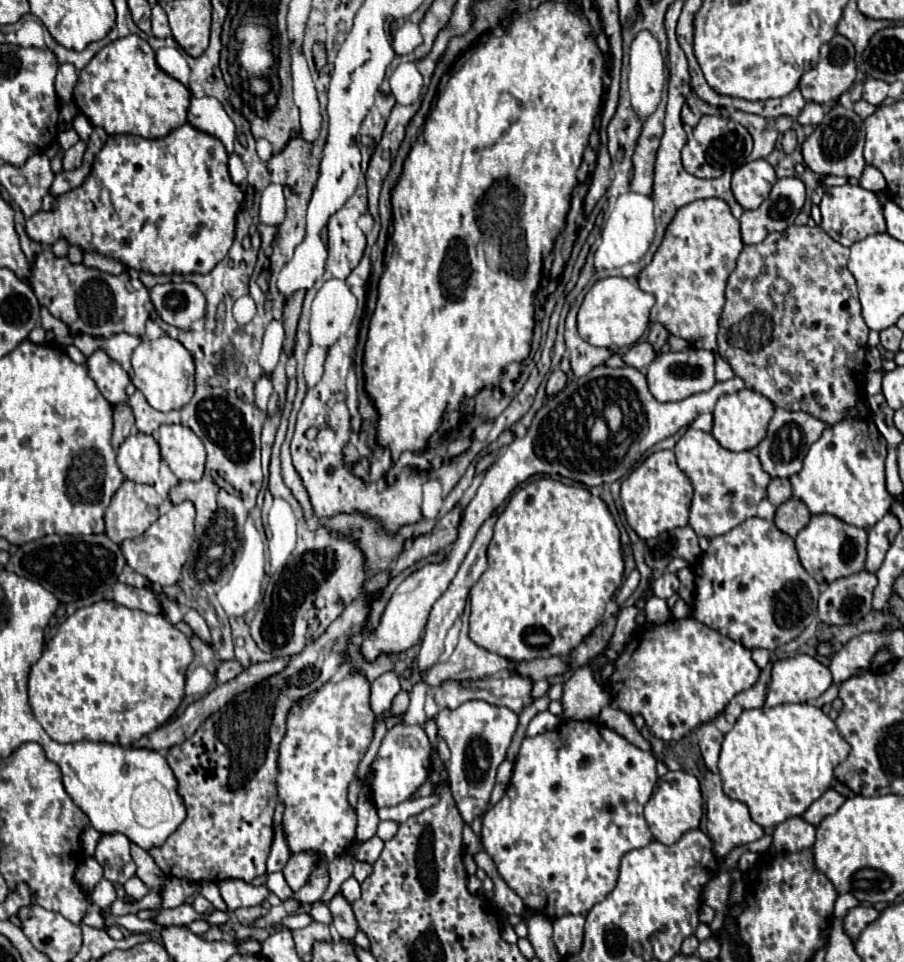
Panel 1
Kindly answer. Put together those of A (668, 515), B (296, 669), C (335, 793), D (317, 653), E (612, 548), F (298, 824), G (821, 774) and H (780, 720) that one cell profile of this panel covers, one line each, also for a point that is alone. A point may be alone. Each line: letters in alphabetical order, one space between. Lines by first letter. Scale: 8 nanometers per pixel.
A
B D
C F
E
G H

